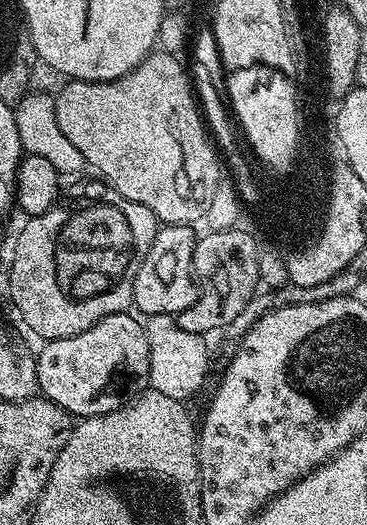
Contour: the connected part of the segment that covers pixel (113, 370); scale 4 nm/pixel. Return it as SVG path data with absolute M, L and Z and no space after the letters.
M135 314L107 315L82 333L61 339L49 339L43 346L36 355L39 394L54 401L54 405L62 405L62 409L69 411L73 417L117 411L138 398L142 392L149 390L150 345L145 324Z

